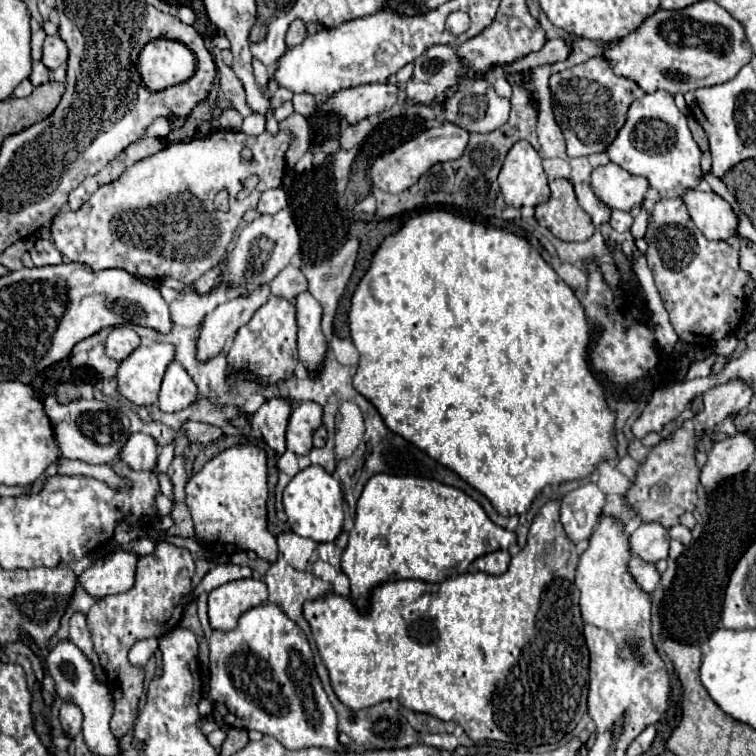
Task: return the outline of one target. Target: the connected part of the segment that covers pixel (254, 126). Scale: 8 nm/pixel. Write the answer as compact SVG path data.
M260 115L246 117L244 125L242 125L242 133L246 133L246 135L260 135L260 133L264 133L264 117L260 117Z

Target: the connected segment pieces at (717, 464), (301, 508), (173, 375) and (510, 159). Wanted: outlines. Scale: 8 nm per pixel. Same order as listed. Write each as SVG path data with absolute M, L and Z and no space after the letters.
M738 433L724 441L718 441L708 453L708 461L702 467L700 483L706 493L714 491L730 477L746 473L754 459L754 443L748 433Z
M306 467L302 469L284 489L282 495L284 511L288 517L288 525L300 537L314 539L318 543L334 541L342 533L344 525L344 497L340 491L340 483L326 473L322 467Z
M172 361L166 369L164 381L162 381L162 389L158 395L158 403L160 409L164 413L176 413L186 409L190 403L196 401L196 385L192 383L192 379L188 377L188 373L184 371L184 367L176 361Z
M516 141L498 175L504 201L512 207L540 205L550 199L548 179L538 151L528 141Z

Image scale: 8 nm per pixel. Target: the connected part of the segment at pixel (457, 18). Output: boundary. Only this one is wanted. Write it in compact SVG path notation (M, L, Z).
M450 13L446 19L446 27L450 33L460 35L470 27L470 17L466 13Z

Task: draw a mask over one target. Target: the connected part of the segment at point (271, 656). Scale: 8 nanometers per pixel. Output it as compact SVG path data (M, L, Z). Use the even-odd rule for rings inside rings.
M272 603L252 607L240 617L236 629L212 631L208 647L210 699L224 723L272 735L292 751L308 747L352 751L352 747L338 741L336 711L314 671L310 645L280 607Z

